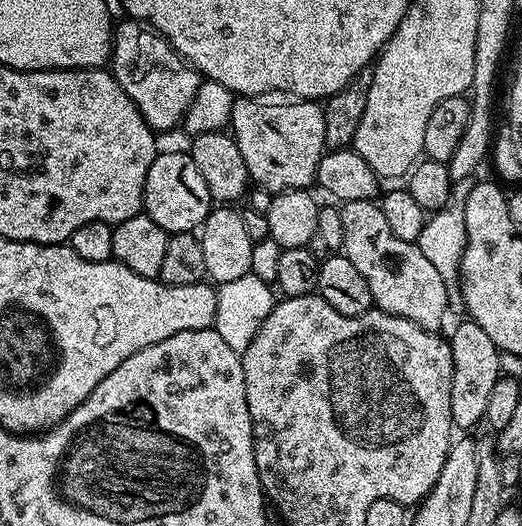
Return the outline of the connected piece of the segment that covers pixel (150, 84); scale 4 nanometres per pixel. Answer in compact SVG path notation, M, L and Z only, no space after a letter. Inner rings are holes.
M131 19L115 26L110 58L112 78L138 107L154 131L172 129L183 122L202 80L199 73L183 60L174 46L155 29Z

